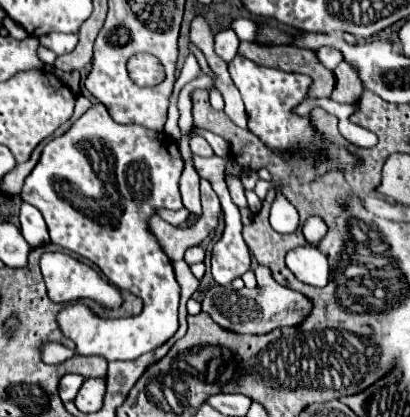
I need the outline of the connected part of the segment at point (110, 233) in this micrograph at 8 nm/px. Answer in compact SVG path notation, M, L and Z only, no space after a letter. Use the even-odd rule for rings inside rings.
M96 103L92 105L76 123L72 123L72 127L58 139L52 139L44 151L42 151L42 157L40 161L36 163L36 167L32 169L32 173L26 177L26 203L34 205L36 209L40 209L40 213L44 215L46 219L46 225L48 228L51 243L67 249L68 251L74 251L90 261L94 261L94 265L100 267L100 271L106 275L106 279L118 287L118 289L128 289L130 293L138 295L142 301L144 301L144 311L132 319L108 319L104 321L106 323L106 335L100 335L100 321L82 321L82 311L68 311L68 305L58 313L58 325L60 325L60 331L72 339L76 343L76 353L80 355L100 355L100 357L106 357L108 361L118 361L118 359L136 359L140 357L142 353L148 353L148 351L154 351L156 347L160 347L162 343L166 343L178 329L178 301L180 301L180 285L174 277L174 269L172 269L172 261L167 257L158 241L154 239L154 235L150 233L148 229L148 219L158 211L158 209L182 209L182 199L180 199L180 175L182 175L182 169L184 169L184 161L180 157L180 151L178 151L178 145L172 137L168 137L166 133L158 133L158 131L152 131L152 129L146 129L142 125L120 125L116 123L110 115L108 115L108 109L102 105L102 103ZM92 163L104 163L104 181L100 181L98 173L94 171L94 165Z

